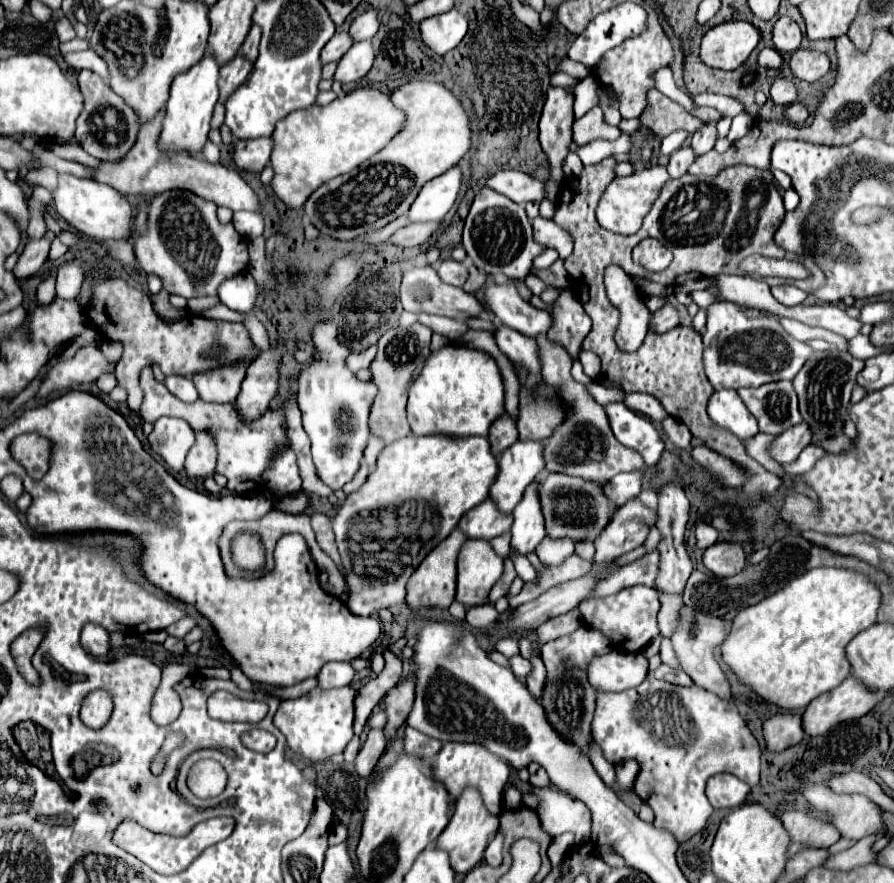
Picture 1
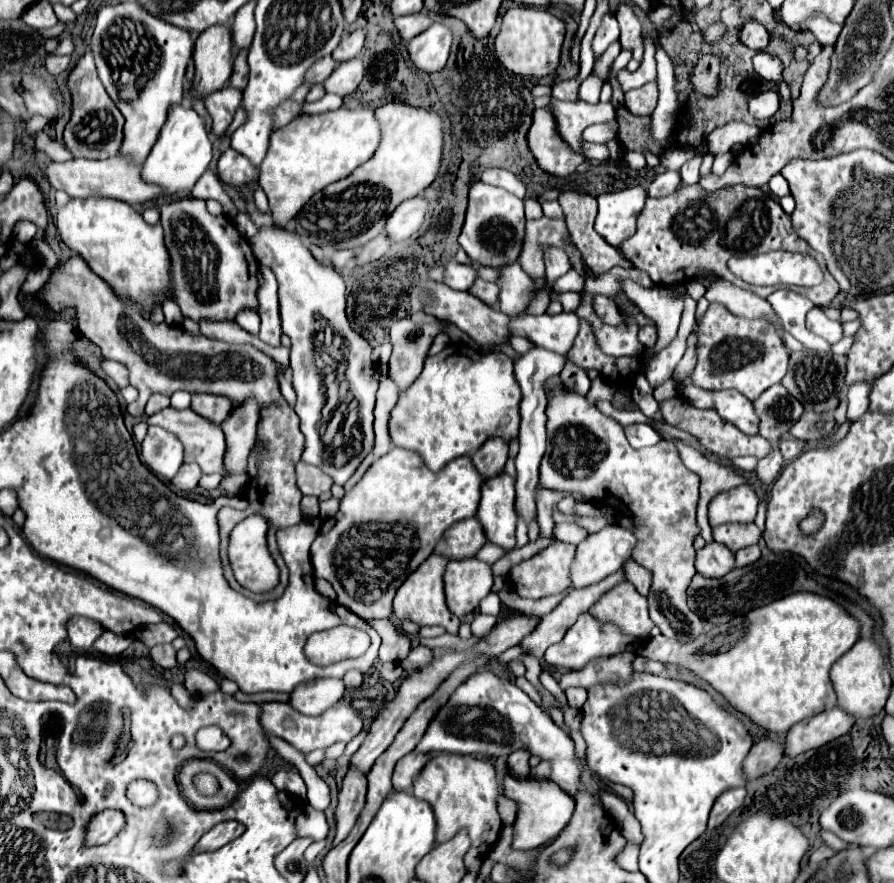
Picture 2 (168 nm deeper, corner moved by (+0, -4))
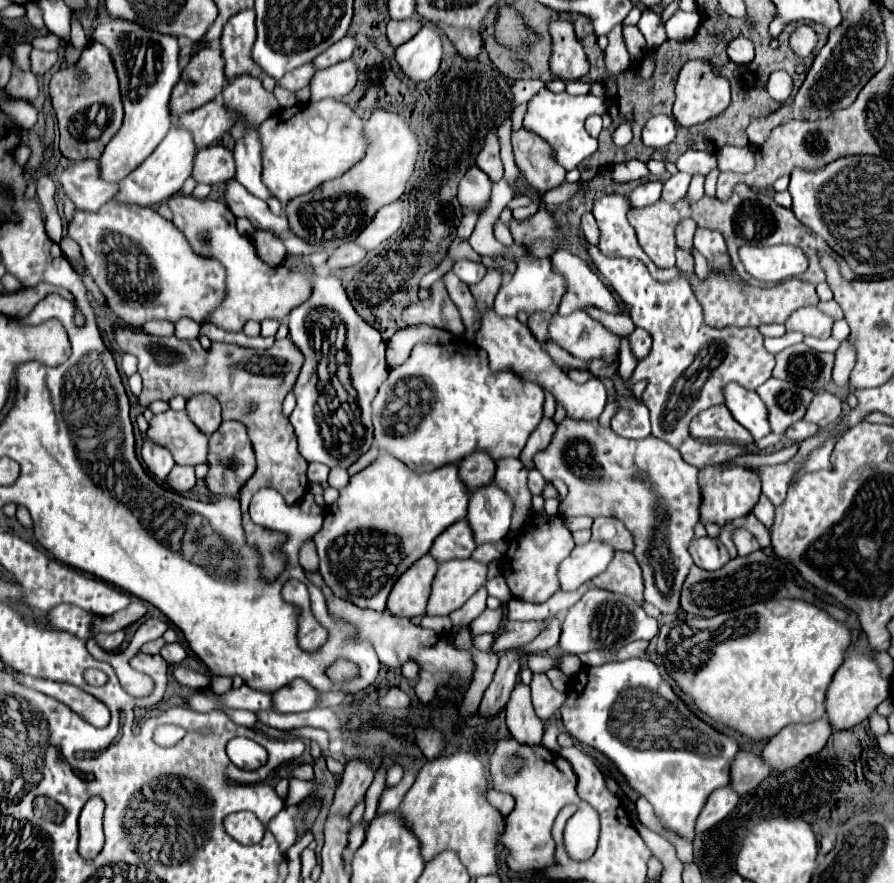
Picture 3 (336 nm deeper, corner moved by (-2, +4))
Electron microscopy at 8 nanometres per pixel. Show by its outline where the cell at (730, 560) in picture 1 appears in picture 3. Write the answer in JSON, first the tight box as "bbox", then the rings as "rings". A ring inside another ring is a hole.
{"bbox":[688,536,730,570],"rings":[[[710,536],[694,538],[690,542],[688,552],[692,554],[694,564],[702,570],[718,570],[730,560],[730,554],[724,548],[724,544],[718,538],[710,538]]]}

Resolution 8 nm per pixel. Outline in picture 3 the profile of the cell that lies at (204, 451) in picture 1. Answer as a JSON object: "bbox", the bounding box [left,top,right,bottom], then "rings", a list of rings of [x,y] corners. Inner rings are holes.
{"bbox":[166,464,196,492],"rings":[[[176,464],[172,468],[172,472],[166,478],[168,486],[176,492],[188,492],[190,488],[194,488],[196,484],[196,476],[194,476],[194,468],[192,466],[180,466]]]}

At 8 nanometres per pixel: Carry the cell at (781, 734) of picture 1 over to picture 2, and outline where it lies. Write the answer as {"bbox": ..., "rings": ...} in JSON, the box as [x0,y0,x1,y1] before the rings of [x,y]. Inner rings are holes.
{"bbox":[744,740,782,780],"rings":[[[760,740],[758,744],[752,746],[744,760],[744,774],[746,780],[756,780],[768,772],[772,772],[778,762],[782,760],[782,746],[772,742],[772,740]]]}

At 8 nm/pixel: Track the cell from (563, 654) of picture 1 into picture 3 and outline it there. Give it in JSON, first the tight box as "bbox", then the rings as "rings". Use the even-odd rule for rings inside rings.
{"bbox":[558,588,658,656],"rings":[[[590,588],[586,594],[568,610],[562,622],[562,634],[558,648],[566,654],[580,656],[584,652],[596,648],[620,648],[634,640],[652,640],[658,634],[658,622],[650,618],[638,604],[634,604],[628,596],[616,596],[614,592],[606,592],[600,588]],[[600,630],[598,634],[594,634]]]}

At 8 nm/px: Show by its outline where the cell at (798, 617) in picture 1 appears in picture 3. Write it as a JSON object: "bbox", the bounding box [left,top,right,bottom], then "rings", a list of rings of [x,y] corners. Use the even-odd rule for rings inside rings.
{"bbox":[656,598,850,740],"rings":[[[796,598],[758,602],[714,618],[690,616],[688,620],[674,620],[662,624],[656,636],[656,650],[662,656],[668,674],[696,700],[698,708],[712,720],[724,722],[752,740],[772,738],[786,724],[822,718],[826,714],[828,686],[842,664],[848,646],[850,630],[844,624],[822,608]]]}

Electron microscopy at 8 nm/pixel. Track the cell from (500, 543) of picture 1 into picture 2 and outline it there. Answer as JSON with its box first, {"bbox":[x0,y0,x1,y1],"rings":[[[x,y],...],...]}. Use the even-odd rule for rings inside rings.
{"bbox":[476,542,506,566],"rings":[[[488,542],[482,550],[478,550],[476,558],[478,558],[478,560],[484,560],[486,564],[490,564],[490,566],[492,566],[492,564],[494,564],[496,560],[500,560],[504,554],[506,554],[506,550],[504,550],[504,548],[500,548],[500,546],[496,546],[496,544],[490,544],[490,542]]]}

